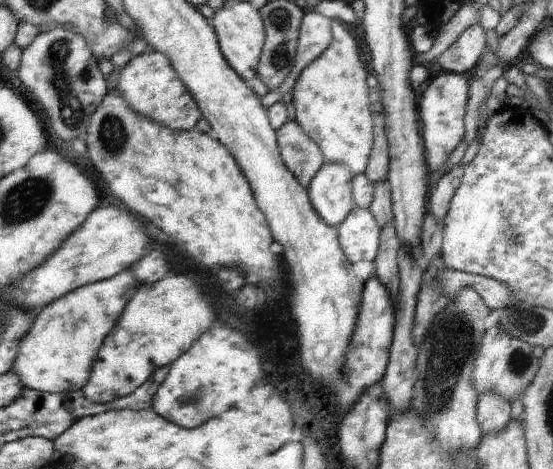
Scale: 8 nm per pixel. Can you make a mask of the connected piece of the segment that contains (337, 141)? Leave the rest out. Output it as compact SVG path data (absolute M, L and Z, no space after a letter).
M331 18L330 21L331 43L323 55L303 69L290 87L293 89L292 105L295 107L297 123L303 133L319 146L324 163L345 163L355 176L366 170L374 142L370 91L355 37L345 25L343 27L341 20Z

